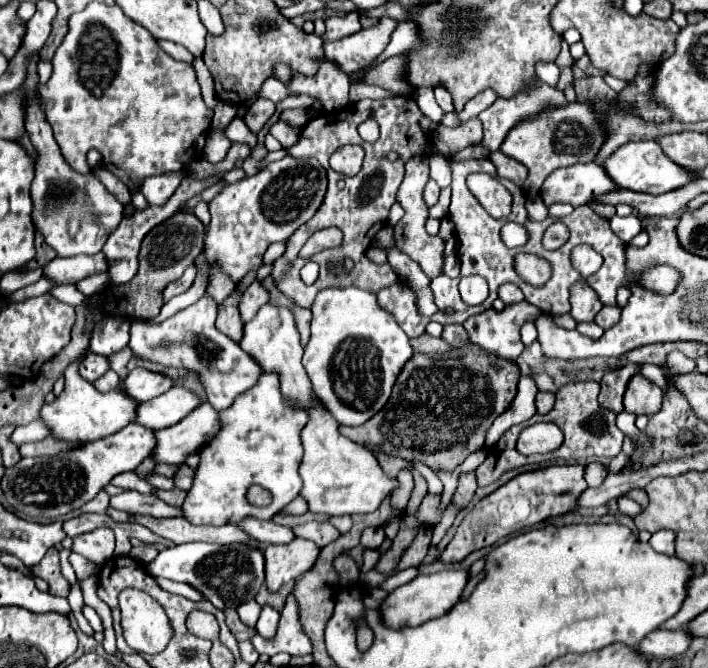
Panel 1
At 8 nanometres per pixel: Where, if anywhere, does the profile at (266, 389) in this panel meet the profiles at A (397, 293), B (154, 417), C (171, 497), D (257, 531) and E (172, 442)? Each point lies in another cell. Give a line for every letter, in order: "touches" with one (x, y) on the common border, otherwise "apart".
A: apart
B: apart
C: touches (185, 498)
D: touches (253, 517)
E: touches (216, 432)

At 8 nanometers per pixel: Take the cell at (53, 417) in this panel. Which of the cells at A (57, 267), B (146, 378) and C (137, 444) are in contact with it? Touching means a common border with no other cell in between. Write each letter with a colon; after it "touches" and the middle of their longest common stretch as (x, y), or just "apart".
A: apart
B: touches (128, 395)
C: touches (109, 435)

